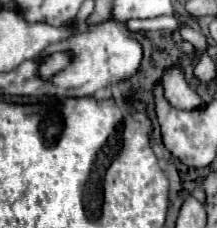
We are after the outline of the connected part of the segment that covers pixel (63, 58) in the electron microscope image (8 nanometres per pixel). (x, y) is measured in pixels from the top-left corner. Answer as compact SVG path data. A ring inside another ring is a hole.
M65 52L45 58L45 62L41 64L41 76L53 76L53 72L59 72L61 68L65 68L65 64L69 64L69 54Z

